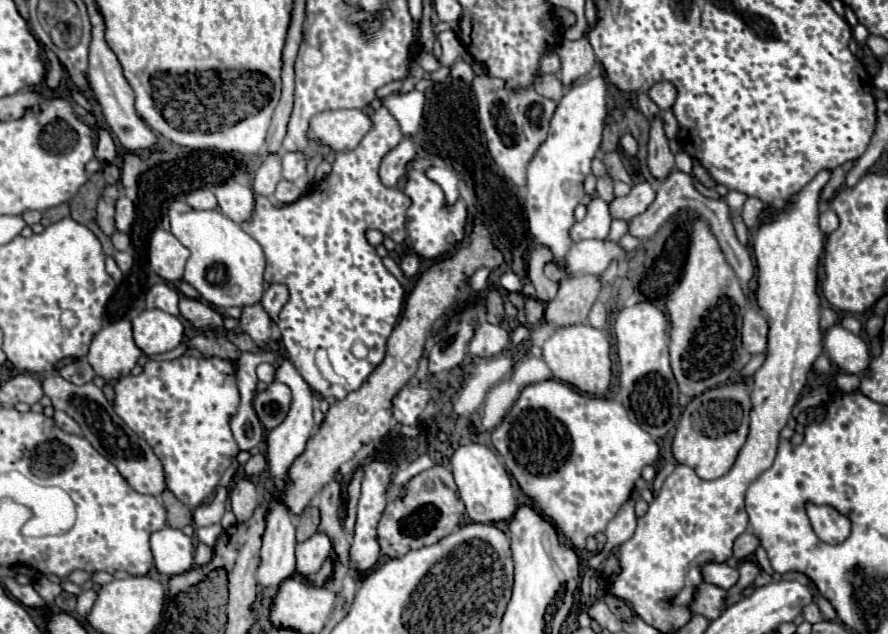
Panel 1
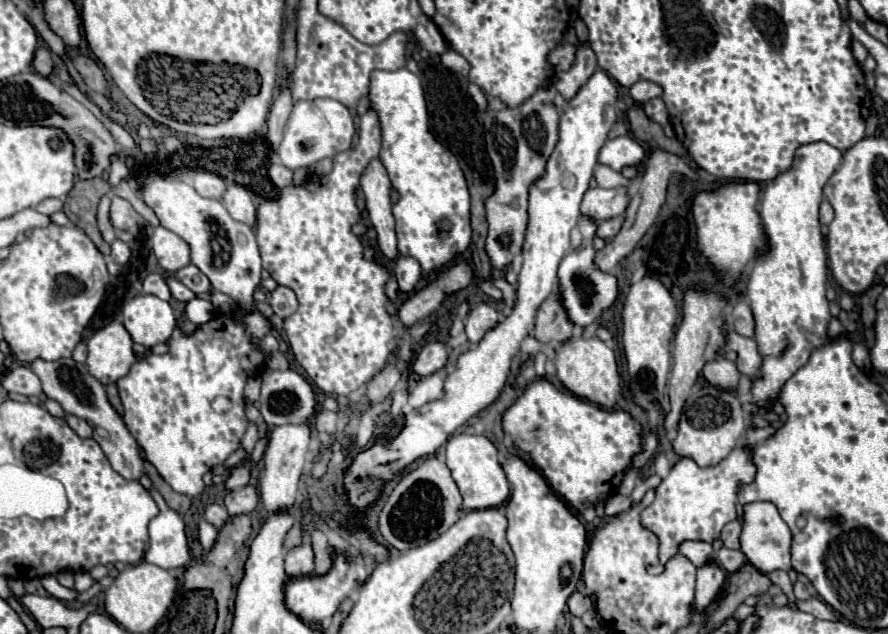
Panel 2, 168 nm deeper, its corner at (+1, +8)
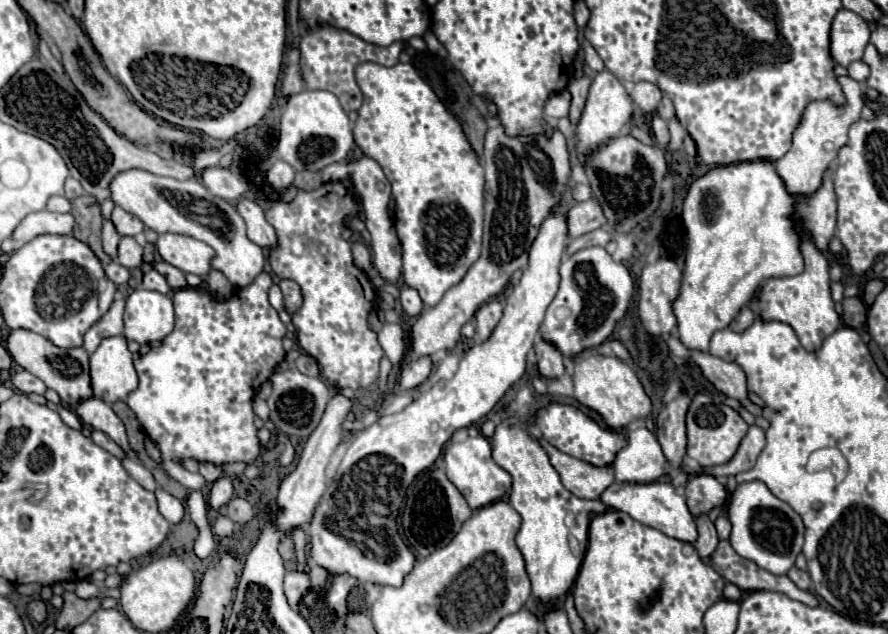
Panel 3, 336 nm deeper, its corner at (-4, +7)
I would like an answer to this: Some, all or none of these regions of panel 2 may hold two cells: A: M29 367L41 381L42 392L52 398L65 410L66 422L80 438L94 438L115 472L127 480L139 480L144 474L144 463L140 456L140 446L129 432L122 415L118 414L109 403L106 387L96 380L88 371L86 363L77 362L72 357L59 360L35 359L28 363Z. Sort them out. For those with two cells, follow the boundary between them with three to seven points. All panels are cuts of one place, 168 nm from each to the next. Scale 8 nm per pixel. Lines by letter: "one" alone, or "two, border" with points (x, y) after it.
A: two, border (67, 415), (71, 414), (80, 417), (92, 429), (92, 436)

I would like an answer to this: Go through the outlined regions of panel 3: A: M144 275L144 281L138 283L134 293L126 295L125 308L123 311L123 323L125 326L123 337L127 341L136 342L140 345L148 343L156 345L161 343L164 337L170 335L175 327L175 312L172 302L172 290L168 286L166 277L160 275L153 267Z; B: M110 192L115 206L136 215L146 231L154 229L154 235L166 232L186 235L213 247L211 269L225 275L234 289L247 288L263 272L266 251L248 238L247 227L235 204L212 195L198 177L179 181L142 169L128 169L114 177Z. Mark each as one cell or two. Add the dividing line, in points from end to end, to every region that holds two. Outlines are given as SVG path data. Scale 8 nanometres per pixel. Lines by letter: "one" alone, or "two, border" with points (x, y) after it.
A: two, border (137, 286), (154, 290), (170, 295)
B: one

